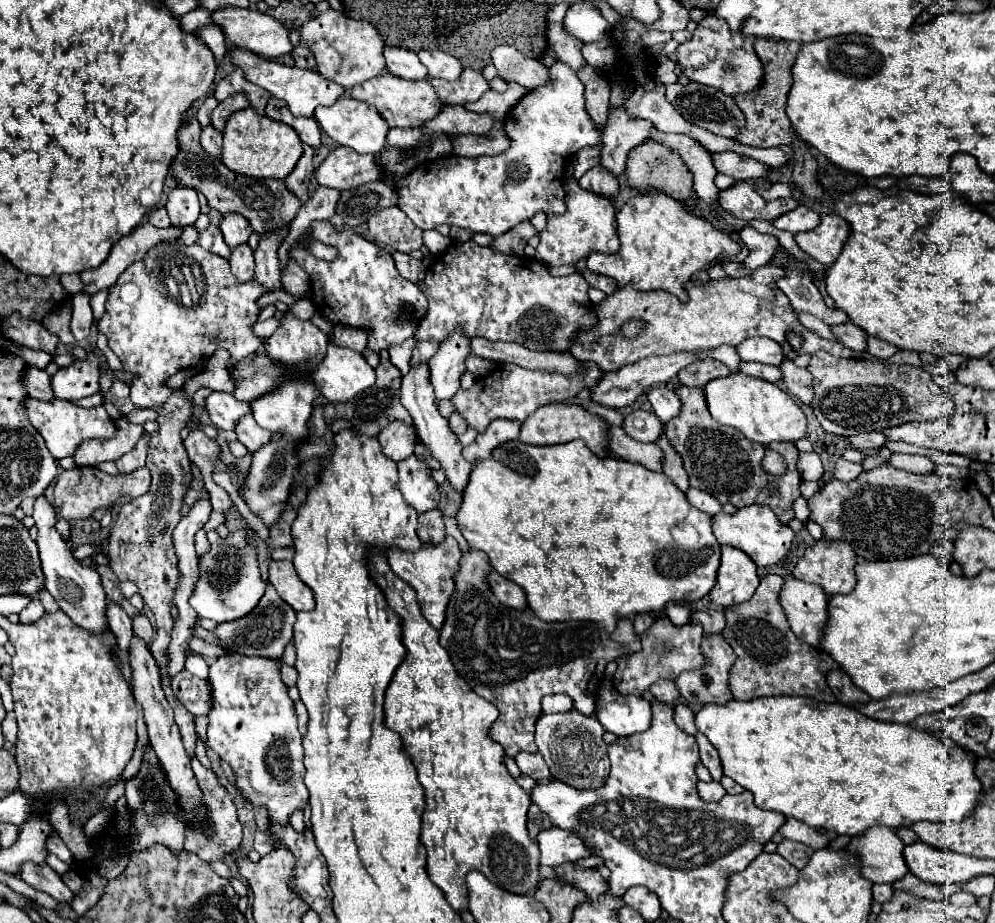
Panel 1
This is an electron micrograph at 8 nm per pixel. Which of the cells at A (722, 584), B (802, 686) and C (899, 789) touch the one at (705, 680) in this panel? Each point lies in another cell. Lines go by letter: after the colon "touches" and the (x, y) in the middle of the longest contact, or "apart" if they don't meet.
A: apart
B: touches (731, 665)
C: touches (715, 703)

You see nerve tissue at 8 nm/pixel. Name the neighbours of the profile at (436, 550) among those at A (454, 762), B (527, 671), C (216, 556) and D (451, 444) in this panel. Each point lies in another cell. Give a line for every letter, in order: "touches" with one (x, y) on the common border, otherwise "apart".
A: touches (414, 591)
B: touches (455, 591)
C: apart
D: apart

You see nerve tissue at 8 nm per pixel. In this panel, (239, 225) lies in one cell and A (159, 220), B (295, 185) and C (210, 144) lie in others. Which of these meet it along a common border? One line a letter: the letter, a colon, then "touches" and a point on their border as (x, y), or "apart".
A: apart
B: apart
C: apart

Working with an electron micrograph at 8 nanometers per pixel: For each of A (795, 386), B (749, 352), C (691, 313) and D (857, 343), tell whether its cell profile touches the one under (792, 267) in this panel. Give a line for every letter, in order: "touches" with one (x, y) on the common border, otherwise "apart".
A: apart
B: apart
C: touches (779, 287)
D: touches (840, 323)

